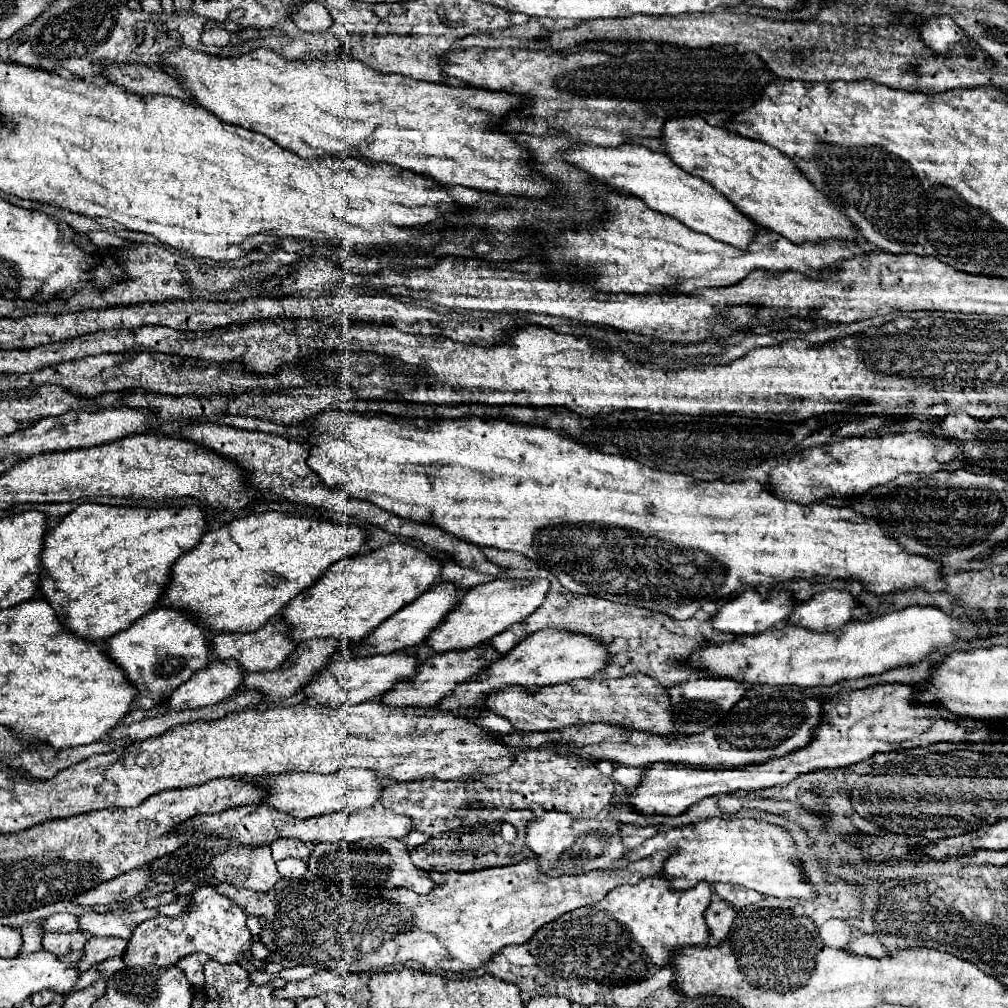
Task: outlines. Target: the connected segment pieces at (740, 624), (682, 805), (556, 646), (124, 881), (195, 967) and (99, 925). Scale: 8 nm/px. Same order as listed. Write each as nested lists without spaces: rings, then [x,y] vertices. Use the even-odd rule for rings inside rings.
[[[745,590],[721,606],[721,610],[711,618],[711,626],[719,632],[729,632],[729,634],[737,634],[737,636],[759,634],[763,630],[769,630],[769,628],[785,622],[793,608],[795,608],[795,604],[791,602],[791,596],[787,592],[769,590],[765,594],[759,594],[757,590]]]
[[[877,684],[865,690],[851,690],[831,698],[823,698],[821,724],[815,728],[811,742],[793,754],[781,758],[769,758],[763,764],[749,764],[743,768],[693,768],[683,764],[657,762],[649,766],[637,788],[627,792],[625,804],[639,814],[665,814],[679,816],[703,798],[717,794],[737,794],[737,792],[761,792],[773,786],[785,786],[795,776],[815,772],[815,770],[835,770],[857,764],[871,758],[877,752],[891,752],[899,748],[929,746],[937,742],[987,742],[1001,740],[997,730],[981,730],[981,722],[965,720],[953,716],[945,708],[929,708],[911,702],[915,686],[905,684]]]
[[[543,630],[543,632],[535,632],[529,634],[525,640],[517,642],[509,654],[501,656],[497,662],[491,662],[477,678],[471,678],[467,682],[461,682],[455,686],[455,690],[445,696],[439,702],[439,710],[443,712],[453,712],[461,718],[473,720],[471,712],[481,712],[475,718],[475,724],[481,726],[481,730],[493,730],[493,734],[509,734],[513,732],[513,724],[495,714],[495,712],[487,712],[487,704],[485,698],[501,688],[507,686],[523,686],[529,692],[539,690],[541,686],[553,686],[553,684],[561,684],[561,682],[571,682],[577,678],[595,678],[603,668],[605,662],[609,660],[607,650],[601,642],[593,640],[593,638],[585,638],[585,634],[569,634],[569,632],[561,632],[561,630]]]
[[[137,868],[133,872],[121,874],[109,882],[103,882],[101,886],[95,886],[83,894],[77,894],[73,898],[75,904],[81,906],[97,906],[97,904],[113,904],[113,902],[125,902],[133,896],[137,896],[145,884],[149,882],[149,874],[141,874],[143,868]]]
[[[191,954],[189,958],[181,958],[181,962],[177,962],[177,966],[185,972],[185,976],[193,988],[203,986],[203,964],[207,960],[209,960],[207,954]]]
[[[143,908],[131,914],[117,914],[117,912],[85,912],[79,916],[79,932],[85,932],[89,936],[99,938],[123,938],[129,940],[135,926],[139,926],[143,920],[157,916],[157,910]]]

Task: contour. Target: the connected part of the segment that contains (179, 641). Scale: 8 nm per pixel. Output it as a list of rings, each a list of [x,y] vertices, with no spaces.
[[[157,606],[149,614],[141,616],[131,628],[121,630],[105,644],[105,654],[125,672],[127,680],[139,690],[133,698],[133,708],[155,708],[163,704],[169,694],[183,682],[187,682],[197,670],[209,664],[209,632],[195,624],[187,614]]]

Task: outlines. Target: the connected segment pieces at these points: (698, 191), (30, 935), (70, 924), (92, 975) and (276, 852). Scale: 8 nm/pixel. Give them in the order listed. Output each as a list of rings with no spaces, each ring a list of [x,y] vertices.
[[[579,144],[563,152],[563,156],[573,162],[577,168],[585,170],[587,174],[607,182],[623,192],[629,192],[643,200],[651,210],[657,210],[665,216],[677,218],[681,224],[695,232],[709,234],[711,238],[731,244],[735,248],[747,248],[749,242],[757,236],[757,224],[751,218],[745,218],[743,212],[735,208],[719,190],[715,190],[707,180],[699,176],[691,176],[689,172],[681,170],[669,156],[651,152],[639,144],[625,144],[615,148],[601,148]]]
[[[41,920],[39,922],[29,922],[21,928],[23,930],[23,948],[21,948],[23,954],[31,954],[31,952],[41,950],[41,932],[37,930],[39,924],[41,924]]]
[[[53,914],[49,916],[43,924],[41,924],[41,932],[49,934],[49,932],[75,932],[77,930],[77,918],[73,914]]]
[[[93,966],[91,970],[87,970],[87,972],[83,972],[83,974],[79,974],[79,978],[77,978],[77,984],[75,984],[75,990],[81,990],[81,988],[87,988],[87,986],[91,986],[95,980],[99,980],[101,976],[97,974],[97,968]]]
[[[285,840],[285,842],[273,842],[271,846],[273,850],[273,860],[283,860],[283,858],[299,858],[299,860],[307,860],[311,854],[311,846],[305,842],[297,842],[297,840]]]

